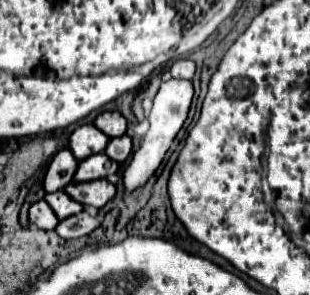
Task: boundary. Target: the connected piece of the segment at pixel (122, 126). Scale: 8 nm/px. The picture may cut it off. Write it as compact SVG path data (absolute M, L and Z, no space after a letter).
M114 110L114 112L102 112L94 120L94 126L100 128L110 138L116 138L116 136L124 136L126 134L126 118L118 110Z

